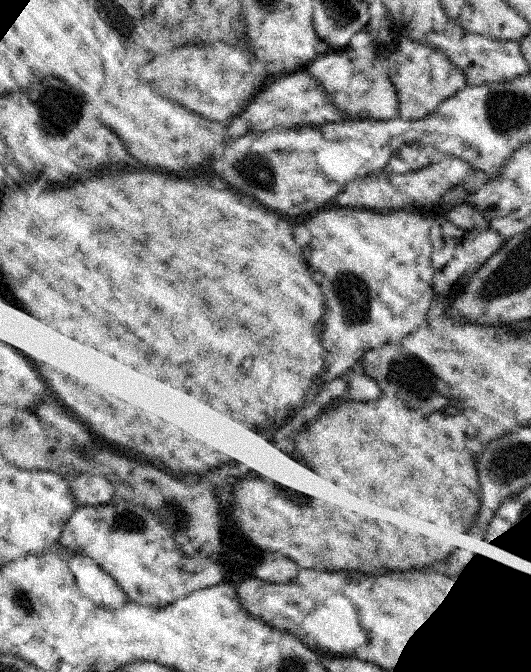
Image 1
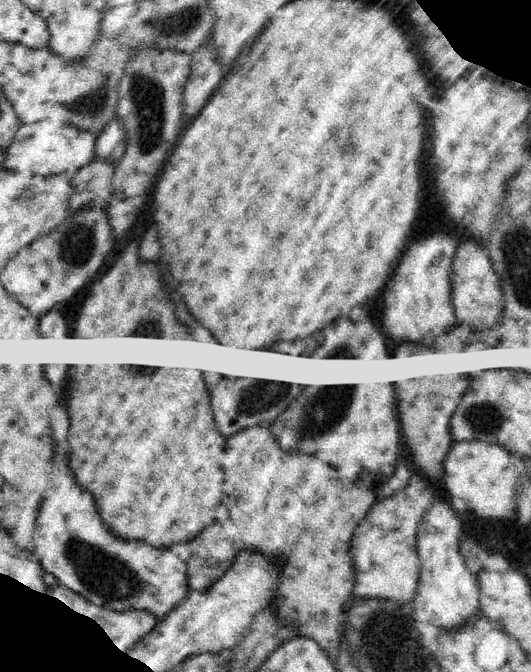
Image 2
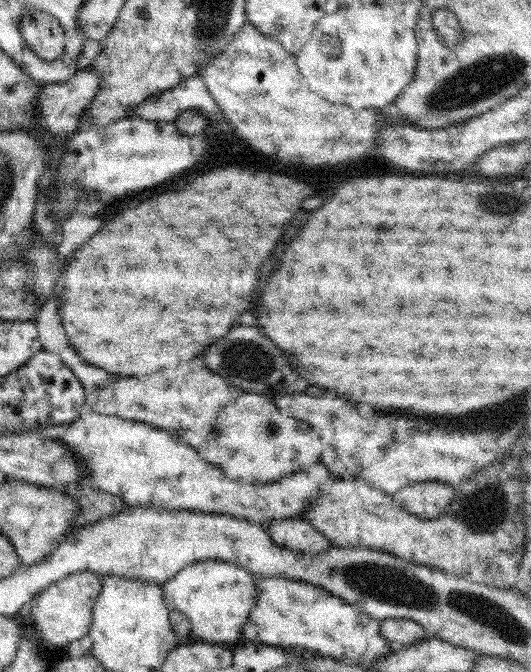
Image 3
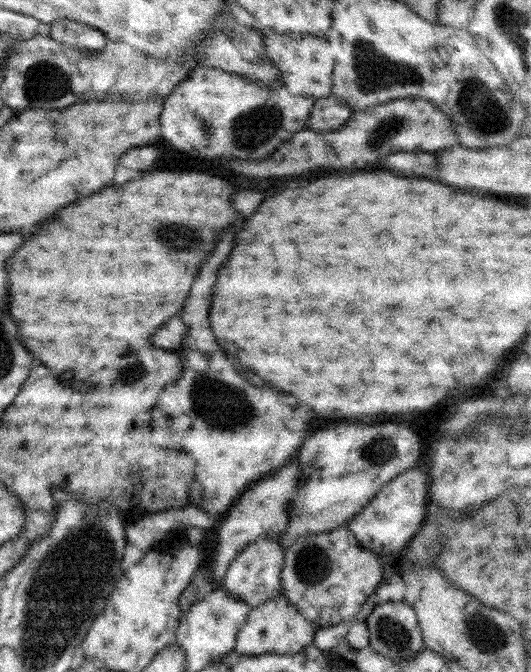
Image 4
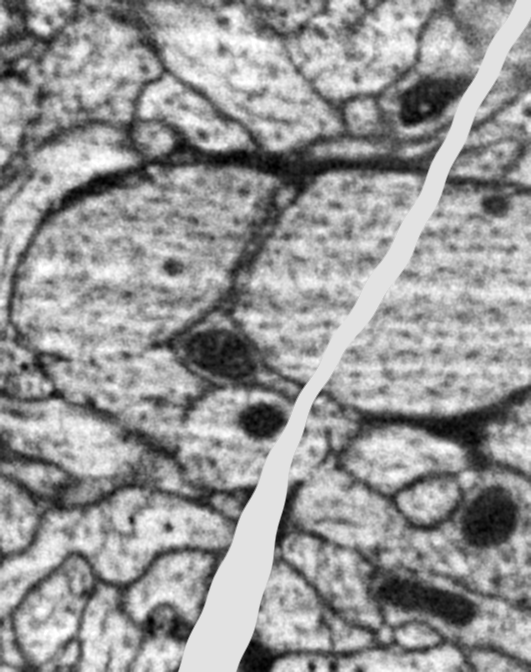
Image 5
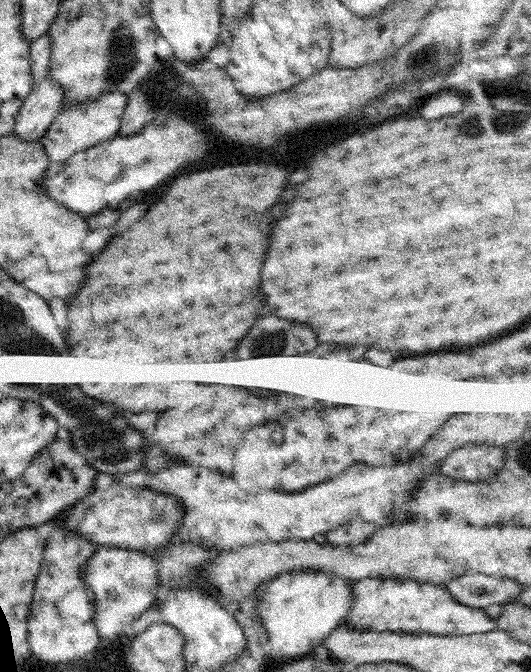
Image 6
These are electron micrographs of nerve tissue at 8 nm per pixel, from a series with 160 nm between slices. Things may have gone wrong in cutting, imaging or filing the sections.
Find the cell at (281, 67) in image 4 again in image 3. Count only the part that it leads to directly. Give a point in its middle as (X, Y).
(381, 62)

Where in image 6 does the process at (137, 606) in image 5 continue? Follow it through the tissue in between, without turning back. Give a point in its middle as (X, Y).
(297, 610)

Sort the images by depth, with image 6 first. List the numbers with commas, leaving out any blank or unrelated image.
6, 3, 5, 2, 4, 1

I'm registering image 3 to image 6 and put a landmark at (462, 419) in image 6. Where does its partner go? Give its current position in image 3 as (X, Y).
(435, 457)

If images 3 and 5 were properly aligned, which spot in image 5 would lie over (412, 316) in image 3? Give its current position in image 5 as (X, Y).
(419, 319)

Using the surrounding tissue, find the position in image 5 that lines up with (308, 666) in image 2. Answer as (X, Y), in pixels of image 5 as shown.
(2, 520)

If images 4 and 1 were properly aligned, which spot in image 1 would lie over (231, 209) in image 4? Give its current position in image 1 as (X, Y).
(213, 472)

